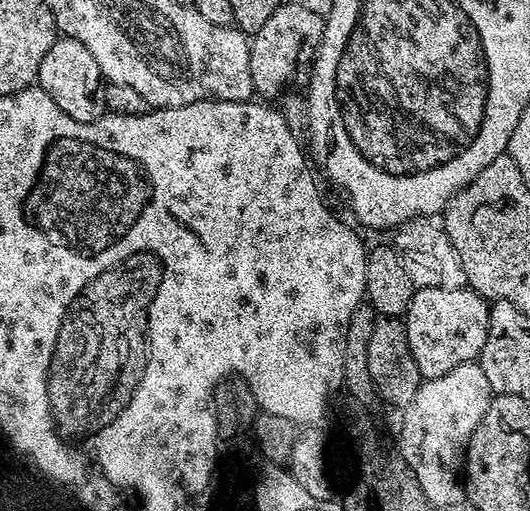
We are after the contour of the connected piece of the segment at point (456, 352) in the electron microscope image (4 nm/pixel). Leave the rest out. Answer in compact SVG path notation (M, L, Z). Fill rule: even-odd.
M418 287L404 316L408 331L408 347L412 347L412 355L416 359L416 367L420 367L423 378L439 377L452 367L469 365L477 362L482 355L482 348L488 335L490 322L490 305L485 297L475 293L469 287L445 289L444 287Z

